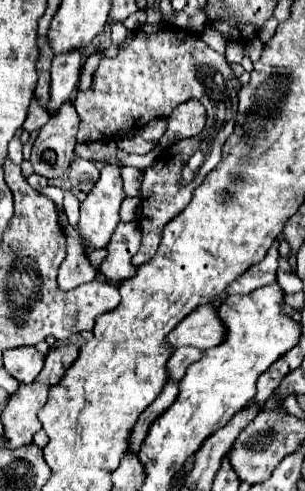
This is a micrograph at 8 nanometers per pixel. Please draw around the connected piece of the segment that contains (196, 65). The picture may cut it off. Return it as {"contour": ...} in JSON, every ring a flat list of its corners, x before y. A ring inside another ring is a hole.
{"contour":[[159,21,153,25,145,23,143,27,139,27,133,39,119,49,119,55,115,59,103,59,99,63,93,75,91,89,87,93,75,95,73,103,81,117,81,127,77,133,79,143,111,139,119,135,119,131,141,129,151,119,169,115,177,105,193,97,207,107,207,127,203,129,203,133,191,139,181,139,171,147,163,149,157,161,143,173,139,217,143,243,137,255,133,255,131,259,135,267,149,261,155,255,163,227,189,205,195,187,201,185,209,169,213,169,213,165,219,161,223,143,235,127,239,89,239,79,233,75,223,55,205,45,197,33,169,27,163,21]]}

